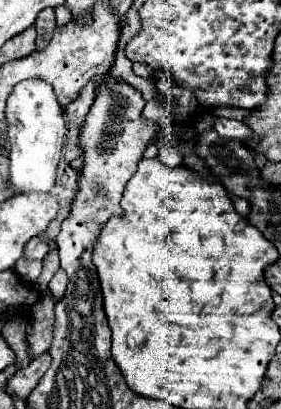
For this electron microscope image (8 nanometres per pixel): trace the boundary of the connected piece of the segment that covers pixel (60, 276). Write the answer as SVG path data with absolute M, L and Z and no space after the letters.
M59 270L59 272L53 276L53 280L49 282L49 290L51 290L51 294L53 294L55 300L61 300L61 298L65 296L65 290L67 290L67 276L65 276L63 270Z

